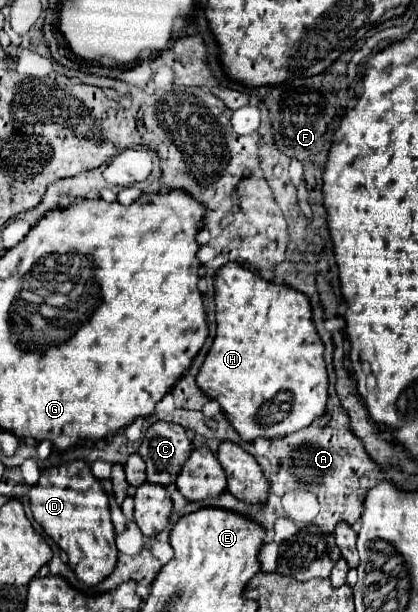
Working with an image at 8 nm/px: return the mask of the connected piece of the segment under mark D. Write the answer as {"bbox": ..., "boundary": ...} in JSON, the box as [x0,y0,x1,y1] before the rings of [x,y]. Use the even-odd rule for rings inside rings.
{"bbox":[30,460,118,586],"boundary":[[[76,460],[62,468],[42,470],[40,482],[30,488],[30,508],[34,520],[68,554],[68,566],[80,582],[96,586],[112,574],[118,560],[118,548],[114,542],[108,496],[84,460]]]}

